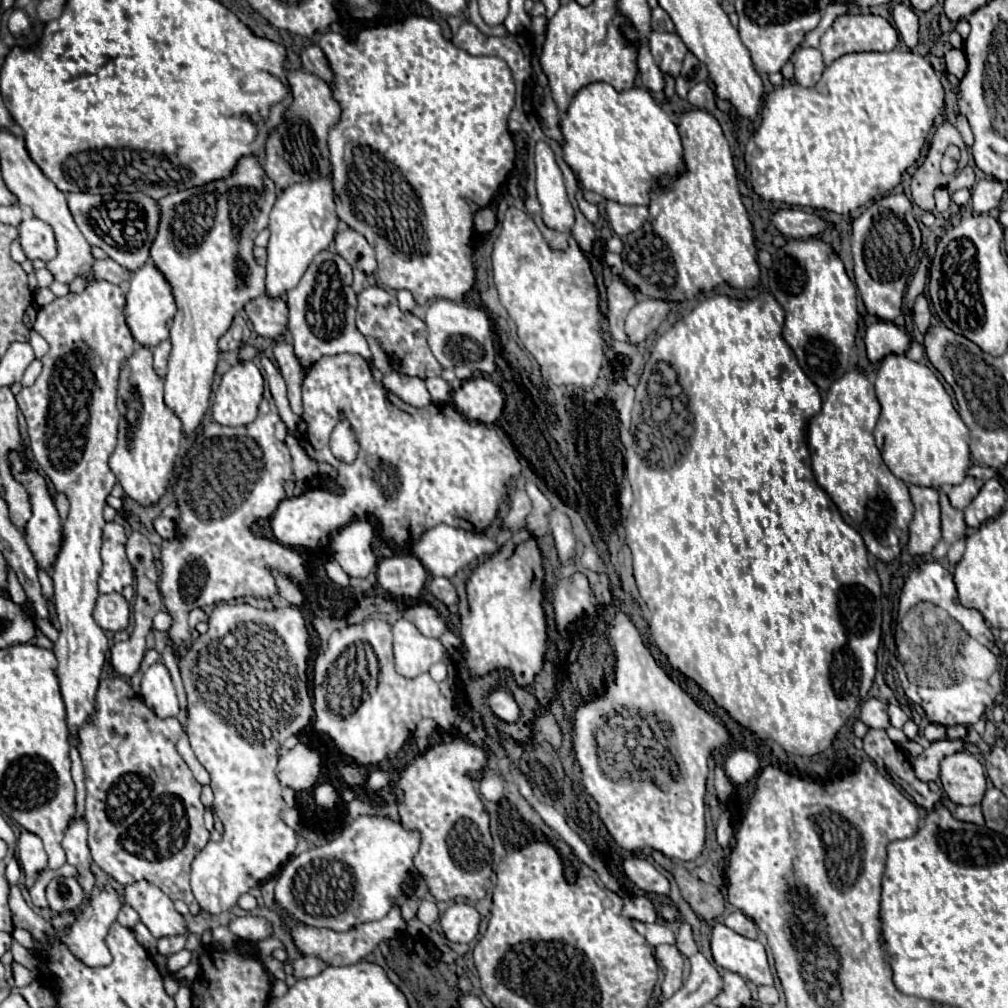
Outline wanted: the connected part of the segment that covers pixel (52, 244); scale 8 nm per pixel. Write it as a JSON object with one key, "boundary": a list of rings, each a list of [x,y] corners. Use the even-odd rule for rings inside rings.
{"boundary":[[[28,209],[27,216],[20,223],[20,243],[28,259],[42,259],[48,263],[56,257],[56,239],[50,225],[36,219],[32,209]]]}

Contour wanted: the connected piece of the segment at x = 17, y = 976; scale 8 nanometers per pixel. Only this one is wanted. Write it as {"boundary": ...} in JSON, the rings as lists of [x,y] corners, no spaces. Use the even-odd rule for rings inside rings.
{"boundary":[[[12,963],[12,973],[14,973],[14,983],[18,985],[18,987],[24,987],[24,985],[28,985],[32,979],[34,979],[34,975],[32,975],[32,971],[28,971],[26,967],[22,967],[20,963]]]}

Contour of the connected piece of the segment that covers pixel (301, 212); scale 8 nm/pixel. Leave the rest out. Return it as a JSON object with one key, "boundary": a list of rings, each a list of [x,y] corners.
{"boundary":[[[322,177],[310,183],[296,183],[288,187],[274,203],[270,211],[270,241],[266,261],[266,295],[282,297],[294,285],[298,285],[302,273],[310,261],[334,241],[338,227],[338,215],[334,205],[334,189],[330,177]]]}

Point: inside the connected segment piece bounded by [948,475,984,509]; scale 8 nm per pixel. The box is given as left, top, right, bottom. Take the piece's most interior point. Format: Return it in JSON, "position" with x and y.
{"position":[960,495]}

